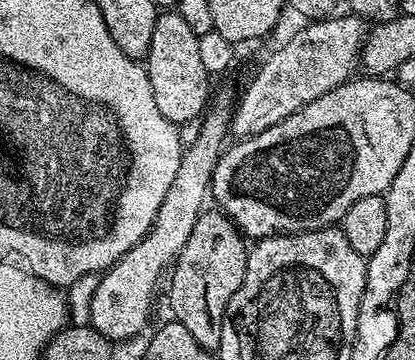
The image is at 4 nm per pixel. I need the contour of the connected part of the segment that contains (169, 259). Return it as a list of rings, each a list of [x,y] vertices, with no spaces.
[[[213,101],[209,105],[200,120],[198,136],[184,146],[178,173],[170,184],[170,192],[166,192],[166,200],[162,200],[162,208],[158,208],[158,216],[153,220],[151,228],[144,233],[142,240],[138,240],[138,244],[134,244],[134,248],[127,250],[113,266],[99,275],[91,301],[90,325],[99,334],[106,336],[109,342],[119,344],[149,329],[148,317],[152,314],[152,297],[156,294],[156,285],[175,263],[186,240],[190,240],[190,232],[194,232],[194,224],[205,209],[204,197],[209,197],[214,168],[229,141],[227,138],[230,138],[233,113],[231,101]]]

